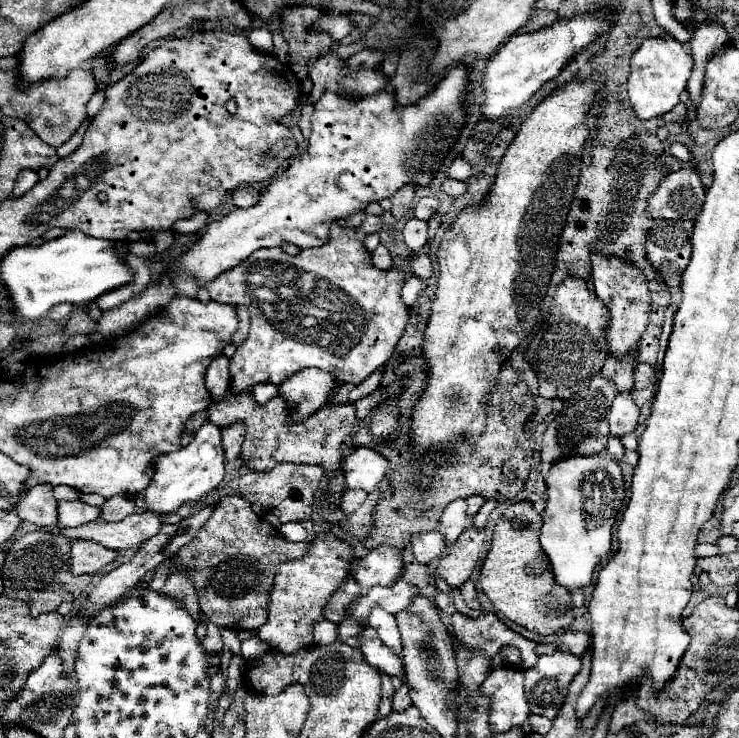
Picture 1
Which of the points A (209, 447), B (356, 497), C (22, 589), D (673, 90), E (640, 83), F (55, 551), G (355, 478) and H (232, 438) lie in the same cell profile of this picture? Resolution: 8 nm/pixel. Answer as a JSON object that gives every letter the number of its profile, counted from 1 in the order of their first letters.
{"A":1,"B":2,"C":3,"D":4,"E":4,"F":3,"G":5,"H":6}

